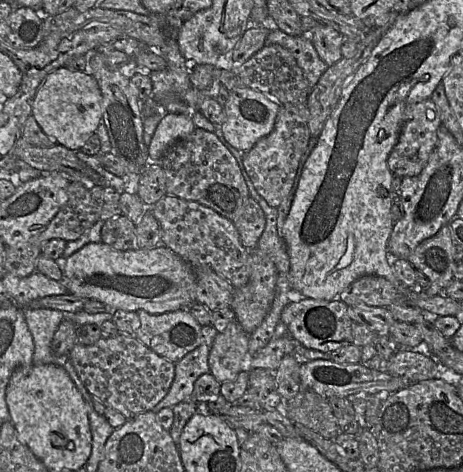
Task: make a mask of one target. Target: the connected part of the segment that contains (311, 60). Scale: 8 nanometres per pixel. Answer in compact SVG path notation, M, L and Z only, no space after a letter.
M271 26L266 45L279 45L288 50L303 71L311 89L329 67L320 59L311 40L305 35L288 35L276 26Z

